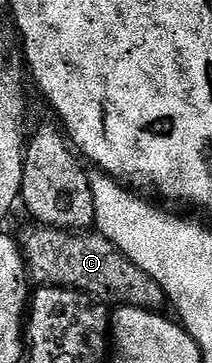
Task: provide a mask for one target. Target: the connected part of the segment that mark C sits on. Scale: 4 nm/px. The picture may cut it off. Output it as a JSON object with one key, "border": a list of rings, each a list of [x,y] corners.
{"border":[[[33,227],[33,232],[22,240],[22,253],[29,277],[37,285],[54,288],[72,288],[105,306],[127,306],[160,310],[165,307],[164,288],[146,274],[114,242],[95,230],[67,232],[61,228]]]}

